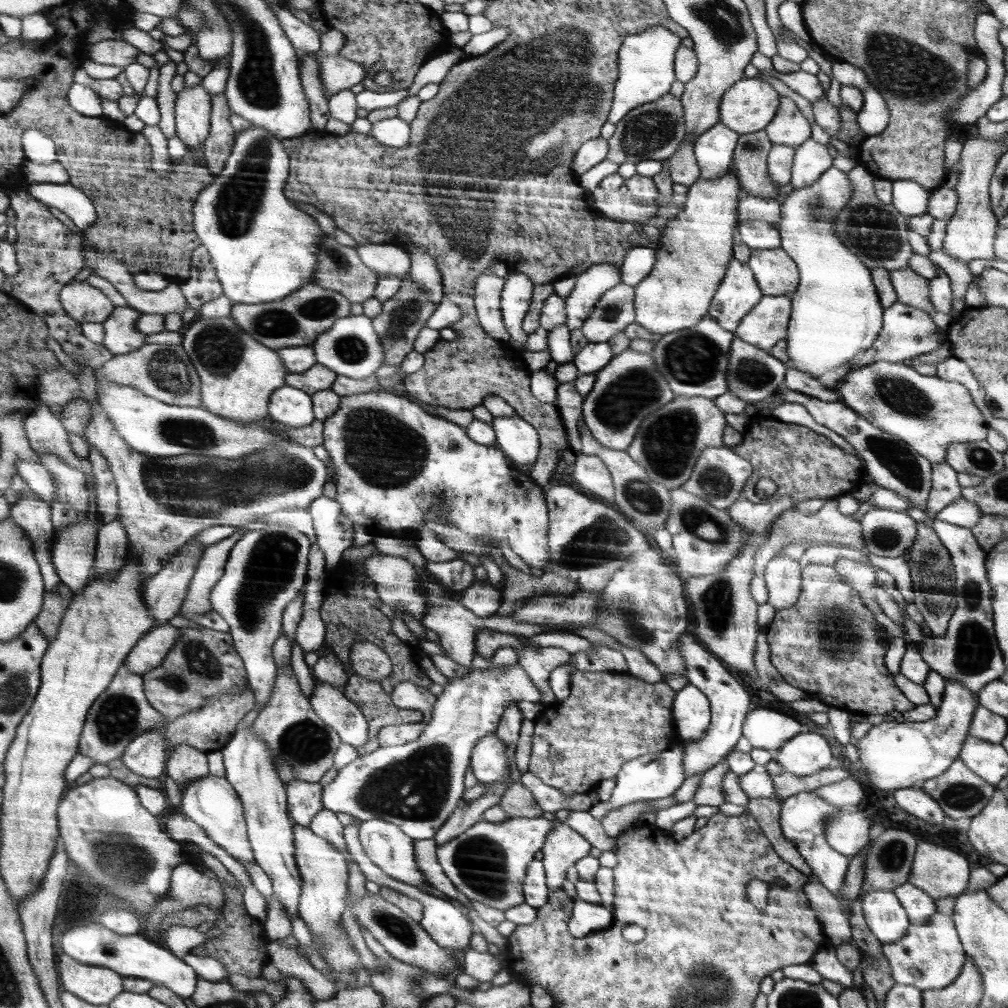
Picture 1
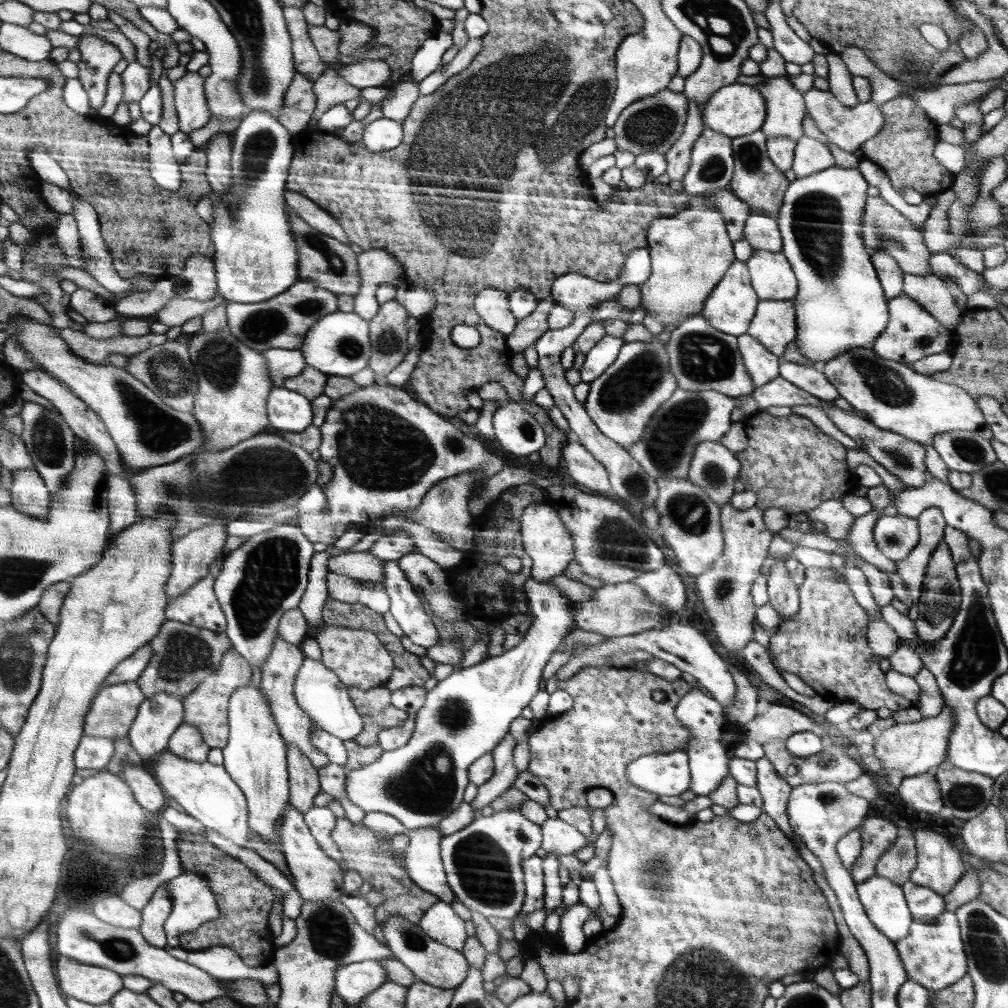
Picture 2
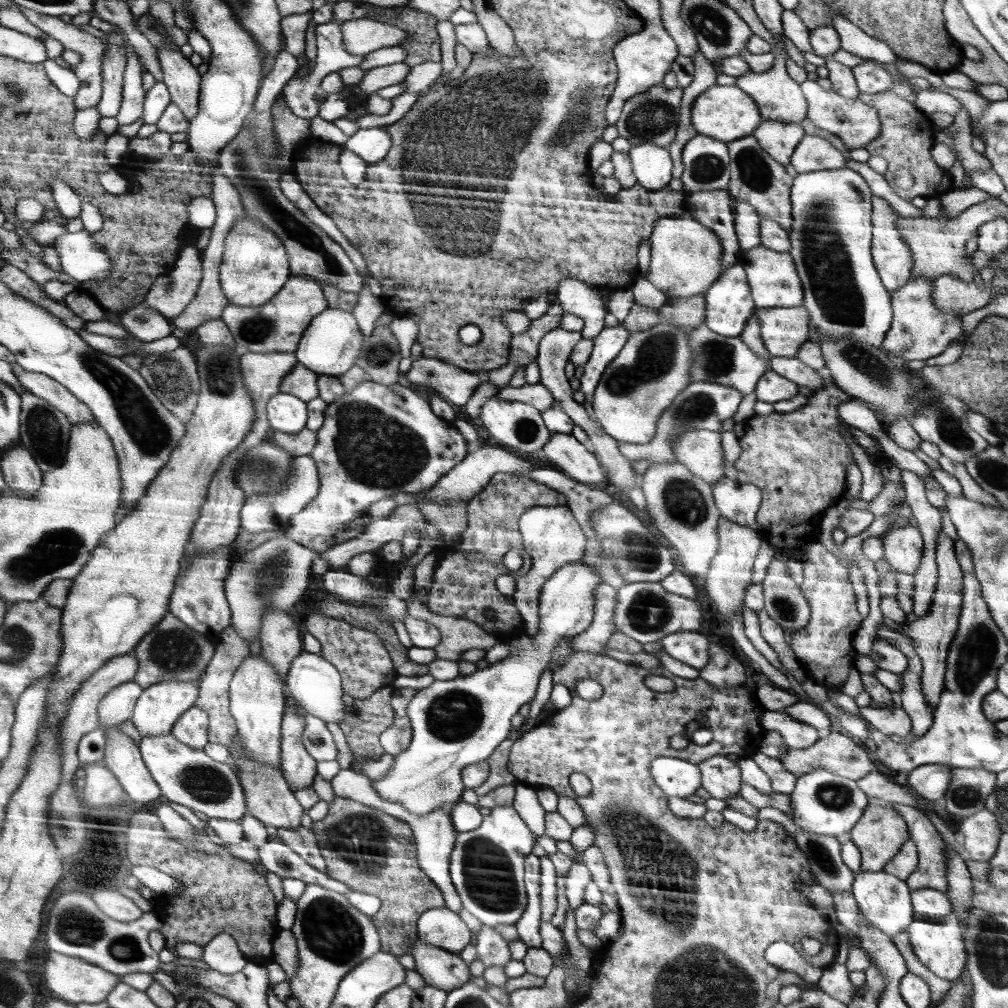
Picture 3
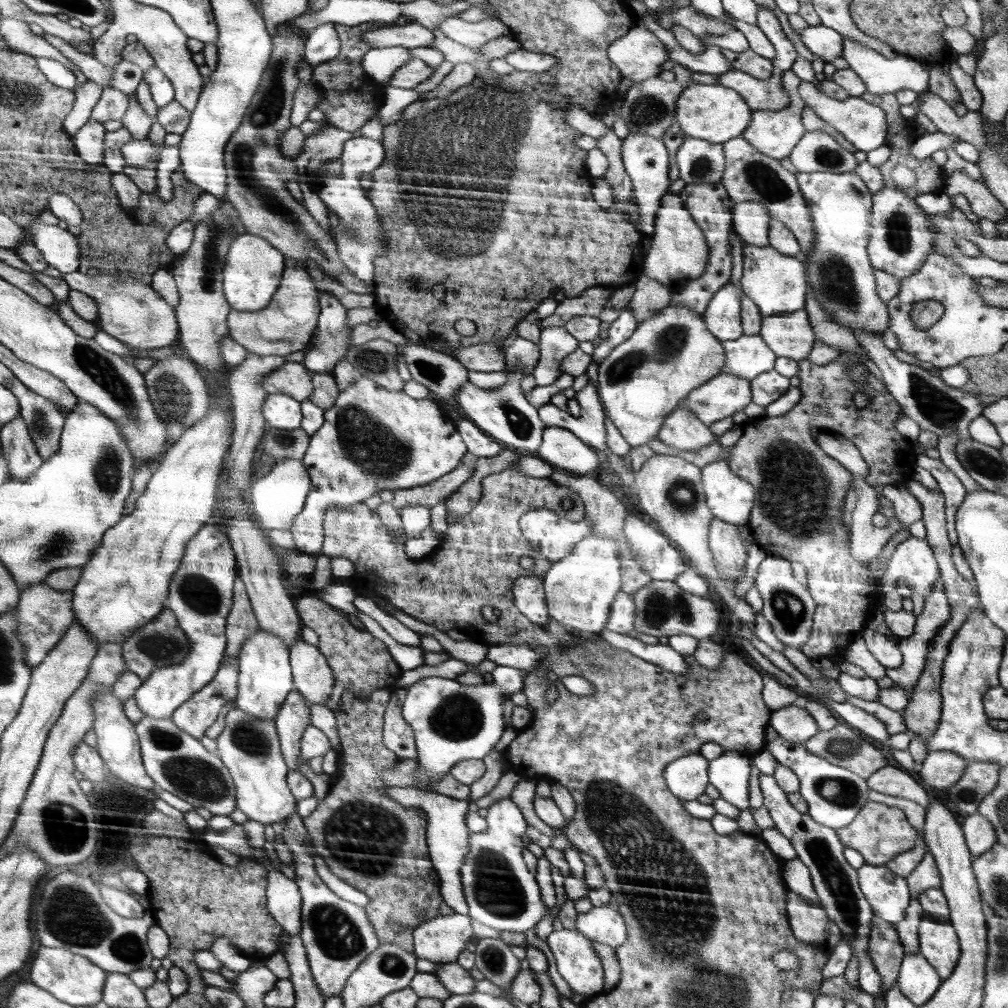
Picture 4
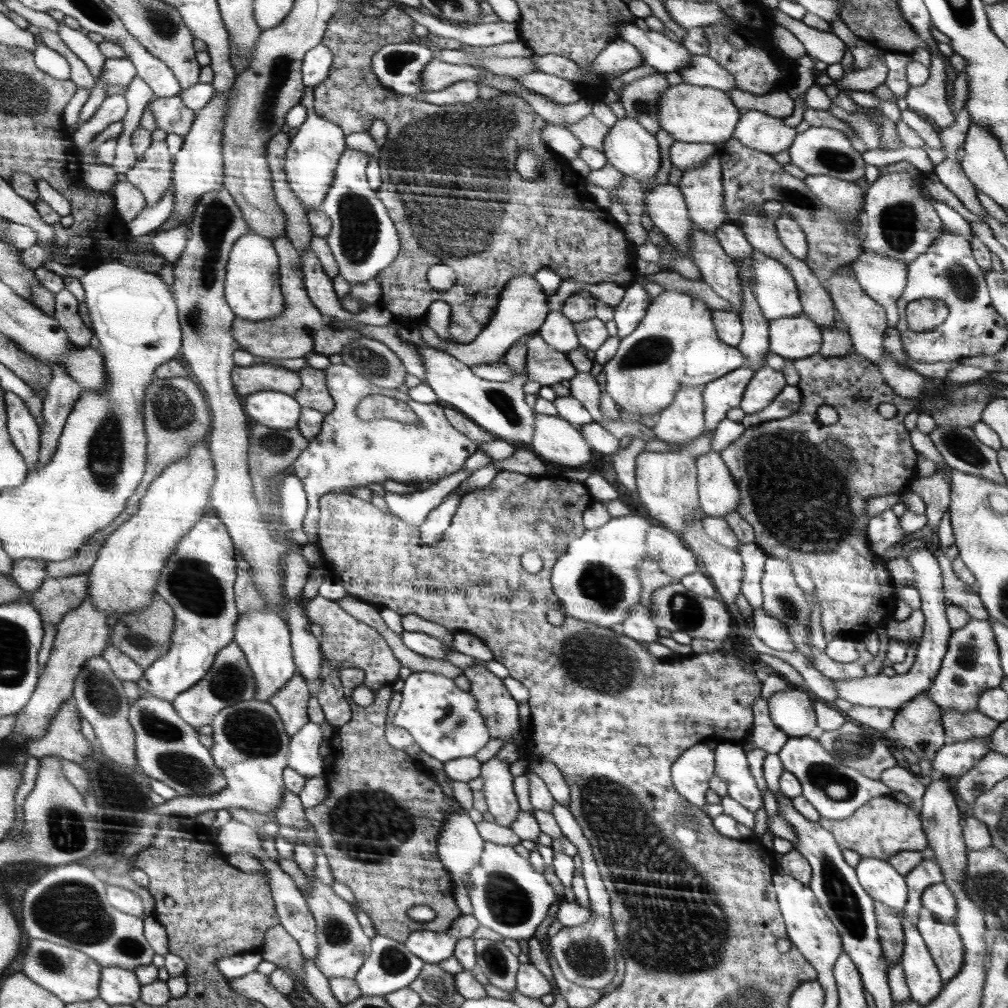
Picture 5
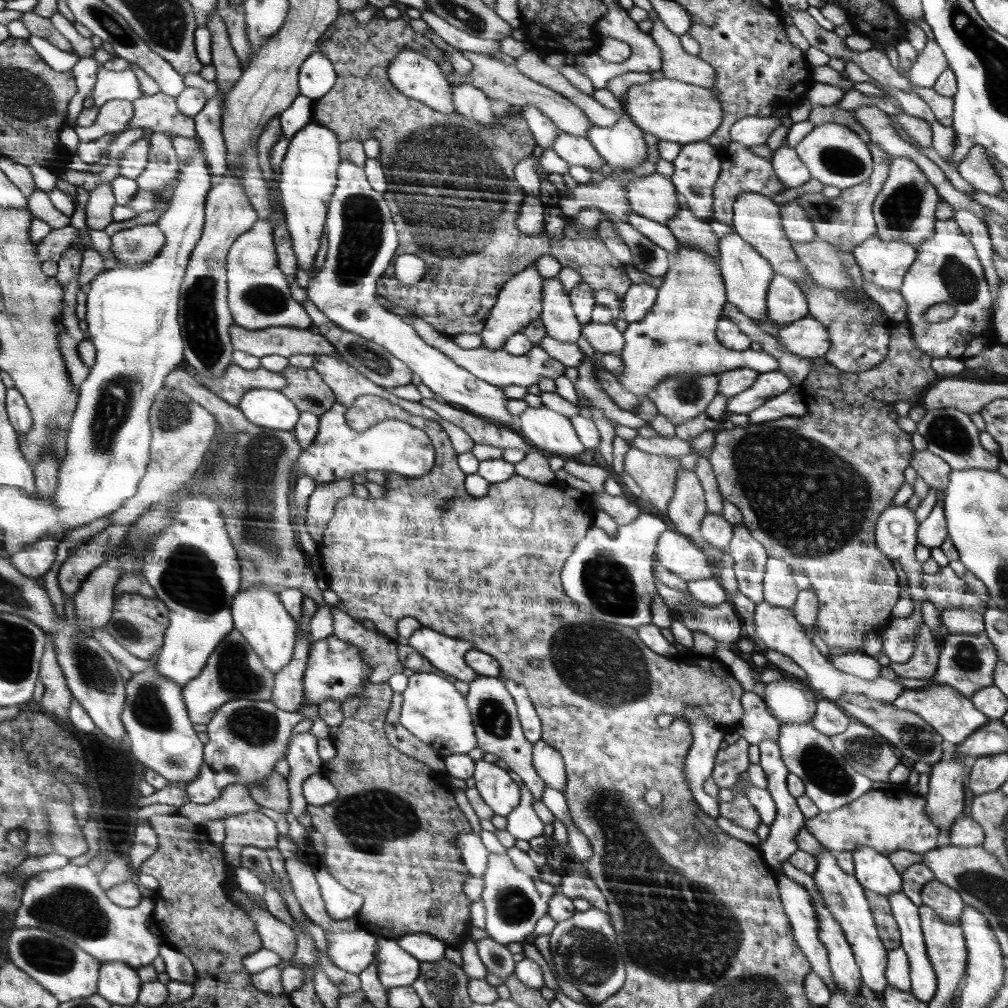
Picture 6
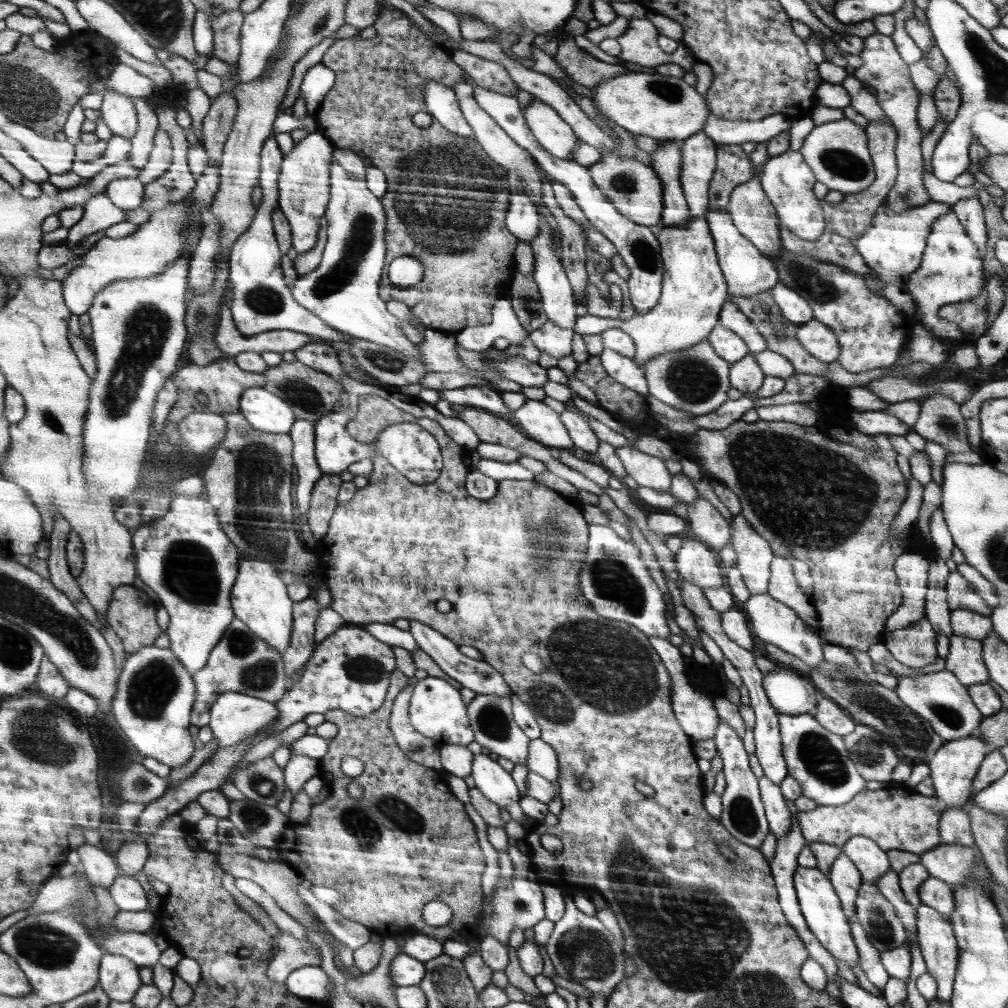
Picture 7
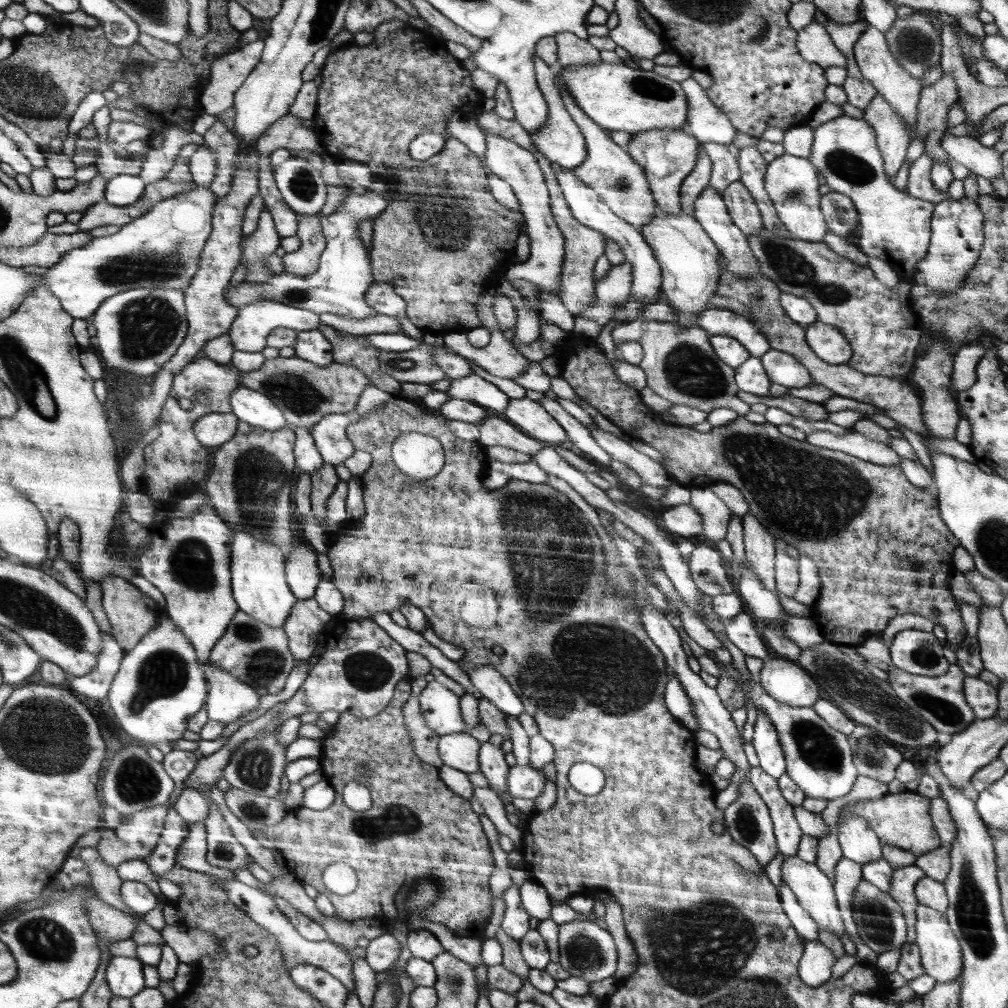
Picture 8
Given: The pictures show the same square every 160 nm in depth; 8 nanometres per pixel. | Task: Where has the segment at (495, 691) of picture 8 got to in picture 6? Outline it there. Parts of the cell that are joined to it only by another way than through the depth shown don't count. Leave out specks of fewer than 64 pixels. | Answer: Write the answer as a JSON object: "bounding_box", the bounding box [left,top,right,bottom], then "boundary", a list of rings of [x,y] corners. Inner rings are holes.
{"bounding_box":[409,626,478,683],"boundary":[[[423,626],[410,635],[409,644],[436,668],[455,676],[457,680],[470,683],[478,675],[464,661],[464,654],[473,648],[473,644],[467,640],[441,635],[438,631]]]}

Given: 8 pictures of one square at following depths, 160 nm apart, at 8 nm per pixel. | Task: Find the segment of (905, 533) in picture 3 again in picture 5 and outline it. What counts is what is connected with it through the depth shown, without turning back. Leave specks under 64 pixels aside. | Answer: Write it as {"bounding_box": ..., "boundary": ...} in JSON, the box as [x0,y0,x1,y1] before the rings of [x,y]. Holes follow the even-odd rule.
{"bounding_box":[831,547,952,709],"boundary":[[[921,547],[909,554],[904,554],[904,558],[910,563],[915,573],[916,588],[921,596],[920,610],[925,616],[923,635],[917,647],[915,661],[905,674],[895,674],[887,676],[880,672],[874,676],[865,673],[858,678],[851,679],[831,679],[835,688],[837,698],[862,706],[876,706],[876,708],[898,709],[912,700],[917,694],[925,691],[938,674],[944,655],[946,654],[948,643],[951,642],[952,629],[947,619],[947,602],[942,591],[942,575],[939,560],[935,558],[927,547]]]}

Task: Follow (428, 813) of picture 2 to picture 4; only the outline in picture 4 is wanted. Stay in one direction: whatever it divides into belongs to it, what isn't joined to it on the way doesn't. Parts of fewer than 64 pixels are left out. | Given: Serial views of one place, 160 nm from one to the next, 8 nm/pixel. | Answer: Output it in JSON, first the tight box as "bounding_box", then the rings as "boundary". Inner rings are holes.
{"bounding_box":[403,534,620,792],"boundary":[[[598,534],[576,544],[566,559],[551,564],[544,575],[542,590],[546,592],[549,618],[578,634],[600,634],[607,626],[612,603],[620,591],[618,542]],[[500,667],[491,672],[492,683],[480,686],[460,684],[451,678],[431,676],[407,687],[403,702],[403,717],[414,730],[417,746],[418,770],[414,773],[412,787],[420,792],[432,792],[452,770],[464,760],[482,759],[500,740],[506,729],[502,700],[522,691],[527,671],[520,668]]]}

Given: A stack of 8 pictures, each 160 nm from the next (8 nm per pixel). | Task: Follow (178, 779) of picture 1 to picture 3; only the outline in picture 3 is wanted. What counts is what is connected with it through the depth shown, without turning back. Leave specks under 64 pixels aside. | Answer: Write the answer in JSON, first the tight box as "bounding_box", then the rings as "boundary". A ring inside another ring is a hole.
{"bounding_box":[173,706,208,750],"boundary":[[[192,706],[176,723],[173,733],[184,744],[204,750],[208,744],[208,713],[199,706]]]}

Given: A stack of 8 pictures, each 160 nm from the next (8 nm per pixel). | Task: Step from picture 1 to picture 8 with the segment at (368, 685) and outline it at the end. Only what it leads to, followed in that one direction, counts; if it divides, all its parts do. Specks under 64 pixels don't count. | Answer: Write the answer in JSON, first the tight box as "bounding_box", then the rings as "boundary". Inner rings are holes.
{"bounding_box":[264,676,496,940],"boundary":[[[407,676],[406,678],[403,678],[395,688],[394,698],[392,698],[389,705],[376,716],[370,717],[369,719],[361,719],[349,712],[340,713],[338,722],[333,725],[333,731],[320,739],[323,749],[318,756],[318,760],[320,761],[319,771],[323,774],[323,779],[326,780],[332,788],[334,788],[334,791],[336,791],[334,803],[325,810],[316,811],[302,807],[298,810],[288,811],[285,816],[286,818],[284,818],[282,822],[278,822],[278,824],[274,824],[274,826],[268,826],[268,828],[264,830],[264,842],[283,856],[283,859],[285,860],[285,868],[288,872],[292,873],[297,882],[301,885],[308,884],[308,886],[314,886],[314,888],[318,890],[318,893],[324,894],[328,897],[337,913],[336,916],[339,919],[353,921],[356,919],[373,918],[378,919],[388,928],[398,921],[412,923],[412,916],[409,916],[408,913],[408,900],[410,900],[410,894],[414,892],[413,888],[422,879],[428,879],[429,881],[434,881],[439,886],[438,901],[436,901],[436,903],[434,903],[426,913],[417,914],[419,916],[419,920],[424,918],[430,922],[443,924],[445,927],[448,927],[450,931],[461,937],[472,937],[483,940],[484,937],[482,934],[485,934],[484,926],[489,923],[490,910],[492,910],[490,878],[496,869],[495,864],[493,863],[490,847],[488,845],[486,830],[483,829],[483,824],[480,824],[480,820],[478,820],[476,813],[472,812],[471,805],[468,804],[468,799],[460,797],[459,794],[456,794],[452,789],[448,789],[448,786],[444,784],[443,778],[440,777],[440,767],[425,764],[424,760],[419,760],[419,757],[416,756],[415,747],[412,744],[411,733],[408,732],[403,713],[403,707],[406,706],[407,700],[410,699],[412,695],[411,681],[411,677]],[[359,766],[366,768],[366,773],[364,775],[359,774]],[[351,781],[357,781],[368,788],[371,795],[371,806],[369,810],[356,812],[344,805],[342,797],[343,789],[344,786]],[[333,862],[343,862],[350,865],[355,870],[356,876],[358,876],[357,887],[354,889],[354,892],[347,896],[339,896],[338,894],[329,892],[321,881],[324,869]]]}

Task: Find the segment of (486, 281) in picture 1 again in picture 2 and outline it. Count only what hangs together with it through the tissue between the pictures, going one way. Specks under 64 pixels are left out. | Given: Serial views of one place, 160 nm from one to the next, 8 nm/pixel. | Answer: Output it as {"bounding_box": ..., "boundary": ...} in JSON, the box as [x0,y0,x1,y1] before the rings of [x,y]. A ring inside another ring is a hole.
{"bounding_box":[475,288,517,335],"boundary":[[[486,288],[475,297],[475,310],[484,323],[503,335],[510,335],[517,320],[509,312],[508,294],[494,288]]]}

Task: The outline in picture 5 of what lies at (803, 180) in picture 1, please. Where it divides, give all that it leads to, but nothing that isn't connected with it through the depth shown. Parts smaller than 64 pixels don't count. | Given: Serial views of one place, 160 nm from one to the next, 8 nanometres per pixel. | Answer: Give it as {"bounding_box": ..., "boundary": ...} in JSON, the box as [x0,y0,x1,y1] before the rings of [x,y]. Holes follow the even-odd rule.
{"bounding_box":[788,126,868,182],"boundary":[[[809,126],[804,132],[796,135],[788,152],[791,163],[812,176],[826,174],[840,180],[861,182],[868,165],[862,153],[852,146],[848,137],[835,128]]]}

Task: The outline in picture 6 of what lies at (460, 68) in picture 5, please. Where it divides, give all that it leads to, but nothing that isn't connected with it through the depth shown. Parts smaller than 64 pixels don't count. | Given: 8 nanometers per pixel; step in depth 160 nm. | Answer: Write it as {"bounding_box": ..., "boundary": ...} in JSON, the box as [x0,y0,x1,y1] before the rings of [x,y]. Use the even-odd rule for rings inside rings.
{"bounding_box":[446,50,594,138],"boundary":[[[470,50],[461,51],[461,55],[472,63],[473,69],[470,74],[453,72],[450,73],[450,75],[446,75],[446,82],[448,82],[448,86],[451,86],[452,89],[454,86],[458,86],[458,84],[470,84],[474,85],[475,88],[482,89],[487,93],[489,99],[505,100],[510,105],[519,108],[525,104],[534,105],[538,110],[541,110],[548,116],[548,118],[551,118],[552,122],[560,131],[587,138],[586,133],[594,124],[590,122],[590,119],[578,106],[572,104],[570,100],[564,98],[564,96],[558,94],[558,92],[554,92],[554,90],[538,84],[538,82],[522,74],[514,65],[506,65],[494,57],[484,56],[484,54],[478,54],[477,52],[470,52]]]}

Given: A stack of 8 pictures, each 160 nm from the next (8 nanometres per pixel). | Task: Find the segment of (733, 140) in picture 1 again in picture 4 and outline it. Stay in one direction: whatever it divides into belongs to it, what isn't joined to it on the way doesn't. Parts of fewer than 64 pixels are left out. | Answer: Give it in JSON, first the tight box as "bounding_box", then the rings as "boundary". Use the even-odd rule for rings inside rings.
{"bounding_box":[675,137,725,184],"boundary":[[[686,137],[675,154],[679,178],[687,184],[720,182],[725,156],[723,144]]]}

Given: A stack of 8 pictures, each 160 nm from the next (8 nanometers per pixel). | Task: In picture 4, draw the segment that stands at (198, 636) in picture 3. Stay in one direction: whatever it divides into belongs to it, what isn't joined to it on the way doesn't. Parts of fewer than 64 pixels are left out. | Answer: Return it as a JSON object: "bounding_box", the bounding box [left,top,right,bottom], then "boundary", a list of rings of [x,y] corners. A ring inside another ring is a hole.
{"bounding_box":[123,606,191,681],"boundary":[[[168,606],[158,618],[152,620],[146,627],[139,628],[130,639],[123,642],[125,659],[129,668],[147,681],[162,667],[170,667],[182,663],[190,655],[191,648],[185,632],[180,628],[177,614]]]}

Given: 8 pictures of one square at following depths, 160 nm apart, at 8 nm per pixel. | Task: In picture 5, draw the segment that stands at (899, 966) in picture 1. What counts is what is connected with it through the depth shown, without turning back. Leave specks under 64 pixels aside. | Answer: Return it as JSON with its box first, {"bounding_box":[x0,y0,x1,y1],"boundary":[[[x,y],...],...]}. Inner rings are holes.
{"bounding_box":[917,908,966,983],"boundary":[[[922,908],[919,911],[917,928],[923,935],[940,975],[945,983],[955,978],[963,968],[966,949],[958,926],[950,921],[941,921],[933,912]]]}

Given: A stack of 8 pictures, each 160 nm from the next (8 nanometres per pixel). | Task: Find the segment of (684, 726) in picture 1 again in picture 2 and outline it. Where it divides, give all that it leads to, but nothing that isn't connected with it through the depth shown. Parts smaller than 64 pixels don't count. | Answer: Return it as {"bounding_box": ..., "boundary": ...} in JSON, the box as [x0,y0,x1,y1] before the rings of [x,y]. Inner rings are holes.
{"bounding_box":[674,672,729,796],"boundary":[[[683,672],[681,677],[691,686],[688,696],[680,700],[680,708],[674,710],[674,715],[691,732],[692,736],[686,750],[690,770],[690,789],[688,790],[694,792],[696,796],[706,796],[716,791],[729,774],[727,748],[720,742],[721,734],[726,727],[726,718],[723,706],[698,688],[698,681],[694,676]]]}

